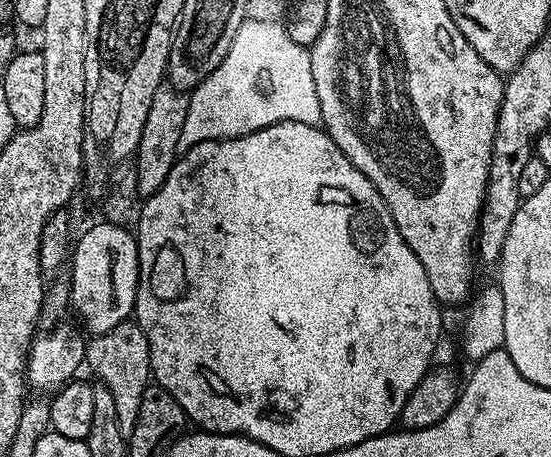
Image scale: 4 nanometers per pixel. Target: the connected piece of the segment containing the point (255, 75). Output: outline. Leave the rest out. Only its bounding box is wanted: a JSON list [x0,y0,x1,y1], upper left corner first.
[179,20,321,151]

